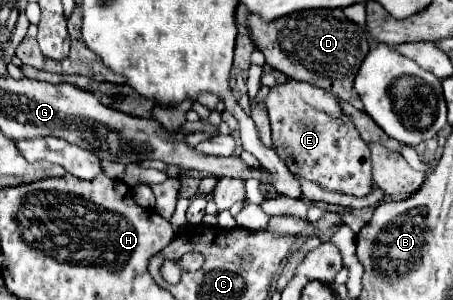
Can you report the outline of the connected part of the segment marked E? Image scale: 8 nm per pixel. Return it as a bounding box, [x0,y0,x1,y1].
[266,79,372,197]

